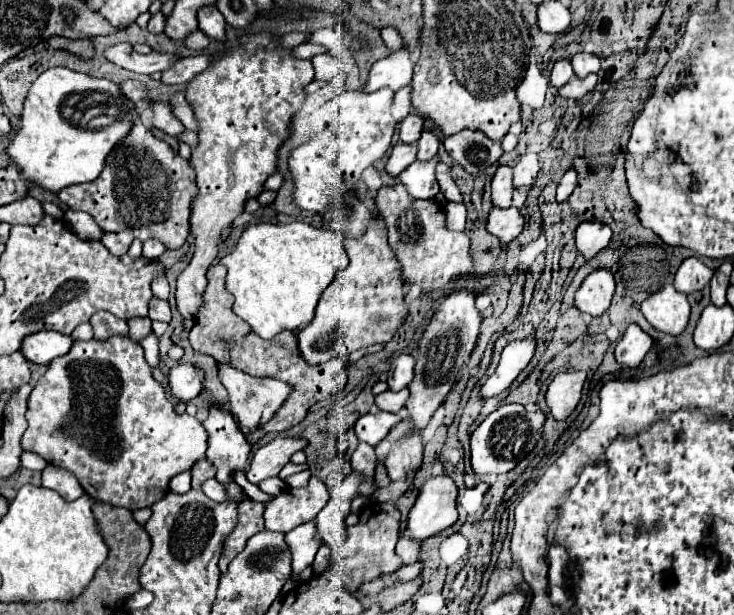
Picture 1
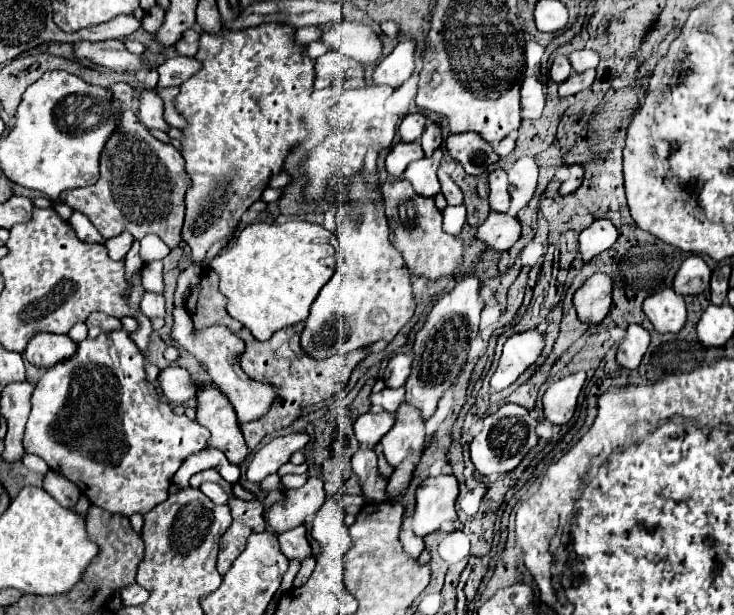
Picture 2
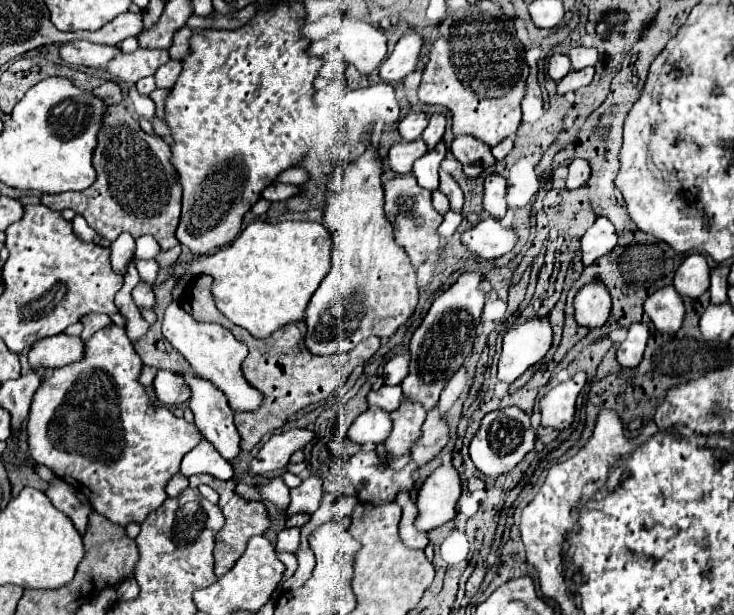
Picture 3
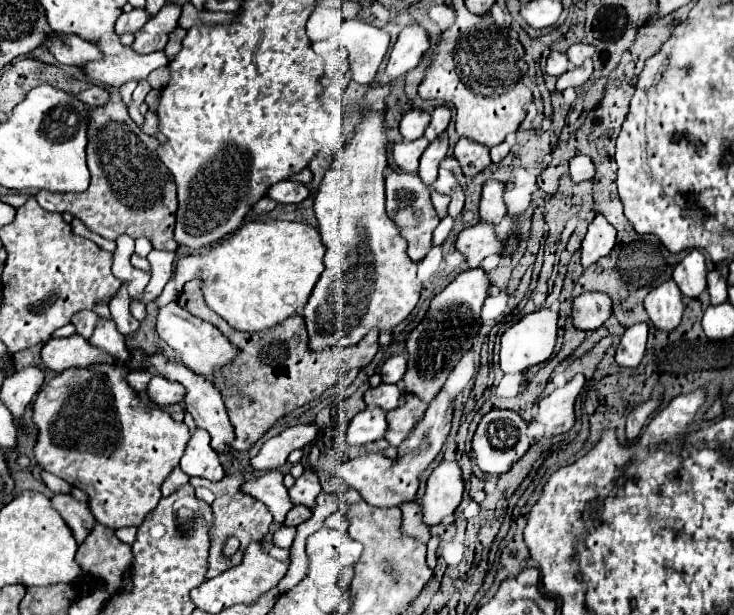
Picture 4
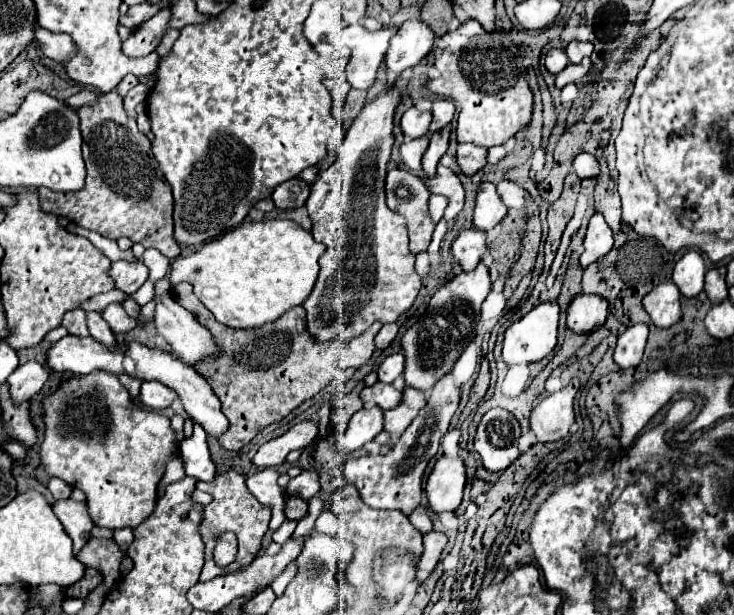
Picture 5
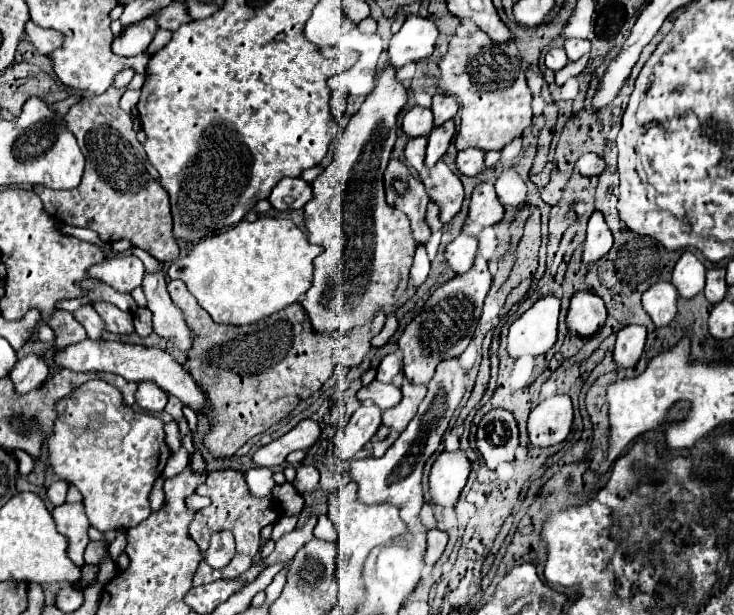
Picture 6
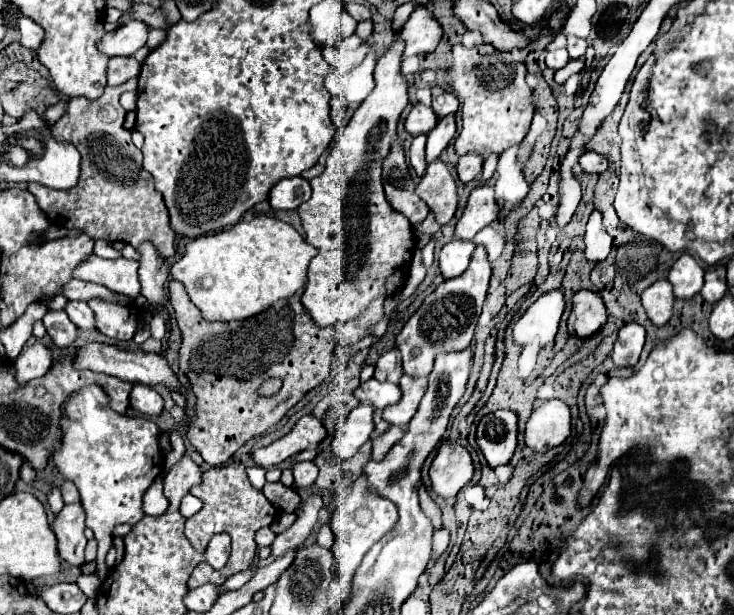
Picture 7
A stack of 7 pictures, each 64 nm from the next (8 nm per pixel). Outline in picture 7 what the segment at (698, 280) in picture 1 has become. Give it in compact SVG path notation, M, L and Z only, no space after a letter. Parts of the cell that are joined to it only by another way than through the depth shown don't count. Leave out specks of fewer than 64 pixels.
M682 254L670 268L668 280L674 286L676 298L692 298L702 290L704 270L690 254Z

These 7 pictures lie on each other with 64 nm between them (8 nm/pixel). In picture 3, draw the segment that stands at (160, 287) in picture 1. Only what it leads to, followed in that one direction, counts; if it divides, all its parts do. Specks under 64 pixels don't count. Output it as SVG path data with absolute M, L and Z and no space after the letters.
M136 258L136 268L142 270L142 280L154 288L156 286L156 278L158 278L158 262L156 260L138 260Z

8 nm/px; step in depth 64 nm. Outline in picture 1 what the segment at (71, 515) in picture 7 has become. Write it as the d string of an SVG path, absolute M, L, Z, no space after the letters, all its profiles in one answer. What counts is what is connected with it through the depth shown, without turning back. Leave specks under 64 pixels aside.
M48 464L42 470L42 486L56 490L68 502L76 500L84 494L82 486L78 484L78 480L72 472L66 472L66 468L58 468L58 466L52 466L52 464Z

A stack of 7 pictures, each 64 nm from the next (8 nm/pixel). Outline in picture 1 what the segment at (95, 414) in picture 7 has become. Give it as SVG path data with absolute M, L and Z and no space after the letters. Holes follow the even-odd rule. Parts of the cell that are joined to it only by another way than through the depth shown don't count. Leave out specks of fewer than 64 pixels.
M112 336L108 340L88 340L88 342L74 342L70 352L66 356L60 356L58 360L50 362L48 364L48 370L46 374L36 382L32 394L30 394L30 400L28 400L28 412L26 412L26 420L28 420L28 430L24 432L22 436L22 448L24 450L30 450L30 452L36 452L40 454L48 464L54 464L54 466L60 466L60 468L66 468L70 472L76 474L78 482L82 484L82 488L86 490L88 496L92 496L94 500L98 502L108 502L108 504L114 504L114 506L122 506L122 508L128 508L128 510L138 510L138 508L146 508L146 506L152 506L154 502L158 502L160 498L166 496L168 492L168 482L172 476L184 472L184 470L190 470L192 464L200 458L204 458L206 454L206 440L208 440L208 434L202 426L202 422L194 416L188 416L188 414L176 414L174 412L174 406L172 402L168 400L162 384L158 384L152 376L152 368L146 364L146 358L144 358L144 352L142 352L142 346L136 344L134 340L130 340L128 336ZM80 428L86 428L86 430L100 430L106 438L108 438L108 444L104 446L88 446L86 444L86 436L82 436L78 430Z

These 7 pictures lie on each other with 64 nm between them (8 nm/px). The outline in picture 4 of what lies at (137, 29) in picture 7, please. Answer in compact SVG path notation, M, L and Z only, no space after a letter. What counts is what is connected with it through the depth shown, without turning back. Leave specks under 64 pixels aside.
M176 2L164 4L162 10L154 18L150 18L138 34L134 34L132 50L136 50L138 54L150 54L154 50L164 50L168 44L168 34L176 28L180 14L182 14L180 4Z

